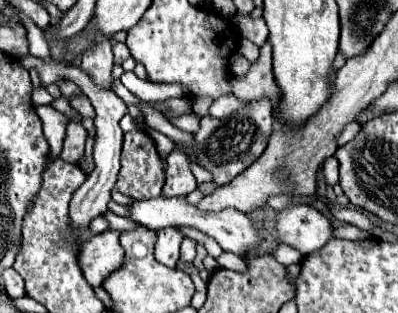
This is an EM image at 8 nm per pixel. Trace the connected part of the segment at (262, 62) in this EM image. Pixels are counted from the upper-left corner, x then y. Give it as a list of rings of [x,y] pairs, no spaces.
[[[266,41],[260,49],[260,59],[252,63],[250,71],[242,79],[234,79],[234,91],[240,101],[252,101],[260,97],[268,97],[276,107],[280,99],[280,91],[274,83],[272,75],[272,45]]]

